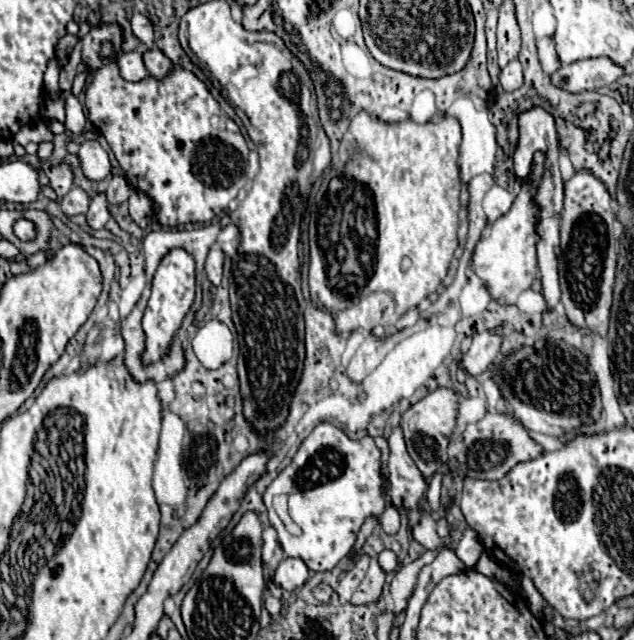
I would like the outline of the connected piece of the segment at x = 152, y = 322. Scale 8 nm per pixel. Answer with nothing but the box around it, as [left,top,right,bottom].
[142,250,194,362]

